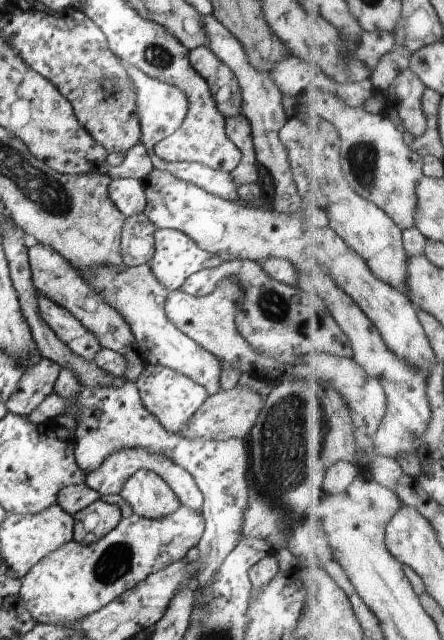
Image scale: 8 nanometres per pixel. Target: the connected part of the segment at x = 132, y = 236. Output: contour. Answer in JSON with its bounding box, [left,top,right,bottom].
[120,213,156,265]

